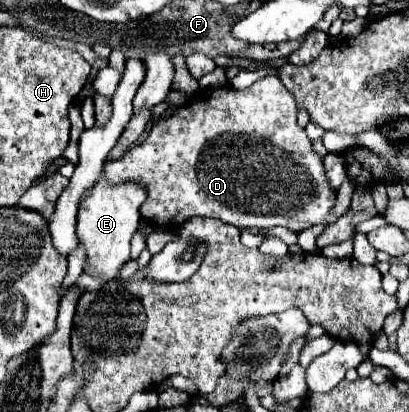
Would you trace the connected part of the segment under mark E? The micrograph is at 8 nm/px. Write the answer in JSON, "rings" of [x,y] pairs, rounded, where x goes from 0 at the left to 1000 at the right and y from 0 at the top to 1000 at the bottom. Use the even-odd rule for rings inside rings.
{"rings":[[[254,425],[240,430],[220,473],[191,498],[191,580],[215,614],[205,658],[259,677],[289,667],[289,653],[318,629],[318,580],[337,556],[342,498],[357,488],[357,473],[362,464],[342,444],[269,444]]]}

